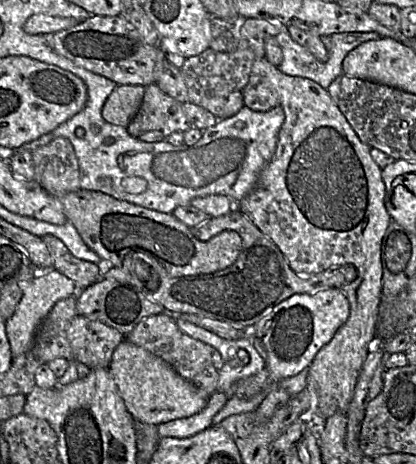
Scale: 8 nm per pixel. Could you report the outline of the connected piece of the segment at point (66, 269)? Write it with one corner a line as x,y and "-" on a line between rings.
45,235
41,238
52,255
53,268
72,280
78,291
99,279
98,264
74,257
65,244
53,235

